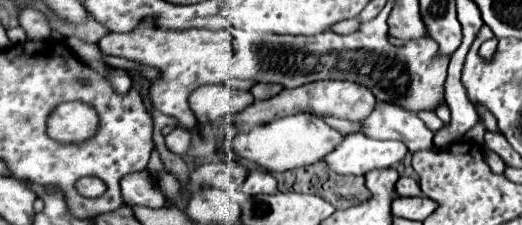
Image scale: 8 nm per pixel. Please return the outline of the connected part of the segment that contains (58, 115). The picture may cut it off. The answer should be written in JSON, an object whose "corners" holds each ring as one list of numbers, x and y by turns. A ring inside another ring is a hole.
{"corners":[[59,104,49,118,50,138,61,143,79,143,97,132,97,112,89,104]]}

